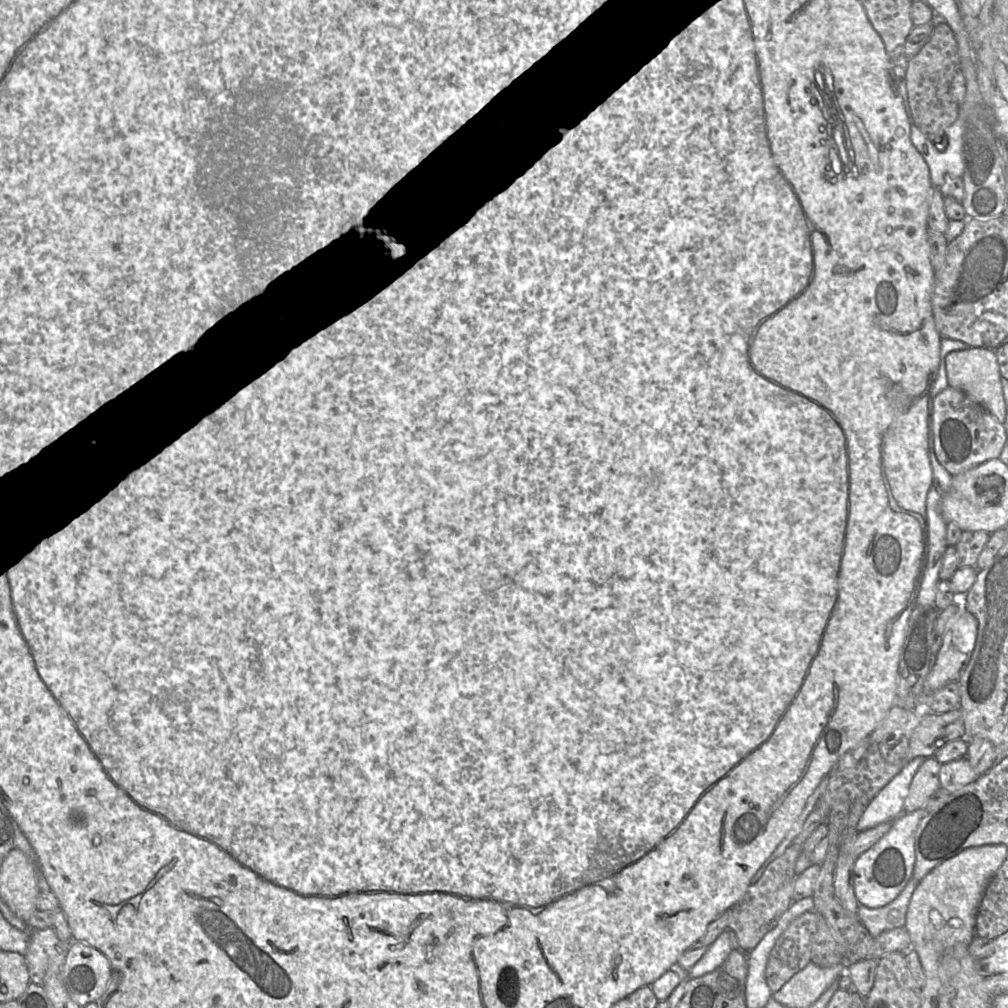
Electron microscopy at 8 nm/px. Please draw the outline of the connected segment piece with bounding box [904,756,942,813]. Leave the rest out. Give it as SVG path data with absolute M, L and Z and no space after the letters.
M934 756L927 758L917 770L904 801L904 813L924 807L929 798L939 789L941 765Z

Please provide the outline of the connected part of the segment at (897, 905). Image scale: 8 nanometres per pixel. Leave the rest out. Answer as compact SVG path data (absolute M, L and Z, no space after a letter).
M911 877L900 894L881 908L867 908L859 903L857 917L874 939L884 931L905 926L910 900L918 884Z

